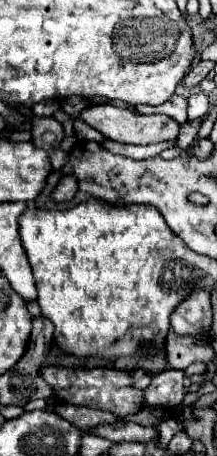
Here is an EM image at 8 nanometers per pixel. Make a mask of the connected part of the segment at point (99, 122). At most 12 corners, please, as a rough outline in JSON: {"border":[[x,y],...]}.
{"border":[[112,103],[80,117],[106,139],[150,145],[176,141],[168,115],[136,115]]}

